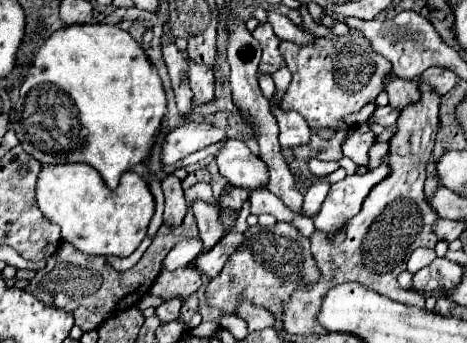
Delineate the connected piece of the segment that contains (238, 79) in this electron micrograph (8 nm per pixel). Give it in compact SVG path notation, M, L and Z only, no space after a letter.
M229 20L227 22L227 32L229 32L229 46L227 46L227 62L231 64L231 90L233 90L233 102L237 106L237 110L241 112L241 118L247 122L247 126L251 128L257 144L259 144L259 156L261 160L269 166L271 178L269 178L269 190L273 194L277 194L291 210L301 212L301 204L303 204L303 194L293 190L293 182L295 176L291 174L283 154L281 154L281 144L277 140L279 136L279 128L277 128L277 120L271 112L271 102L263 98L261 90L259 90L259 80L257 80L257 68L261 62L261 46L259 42L253 38L253 34L245 28L245 24Z

